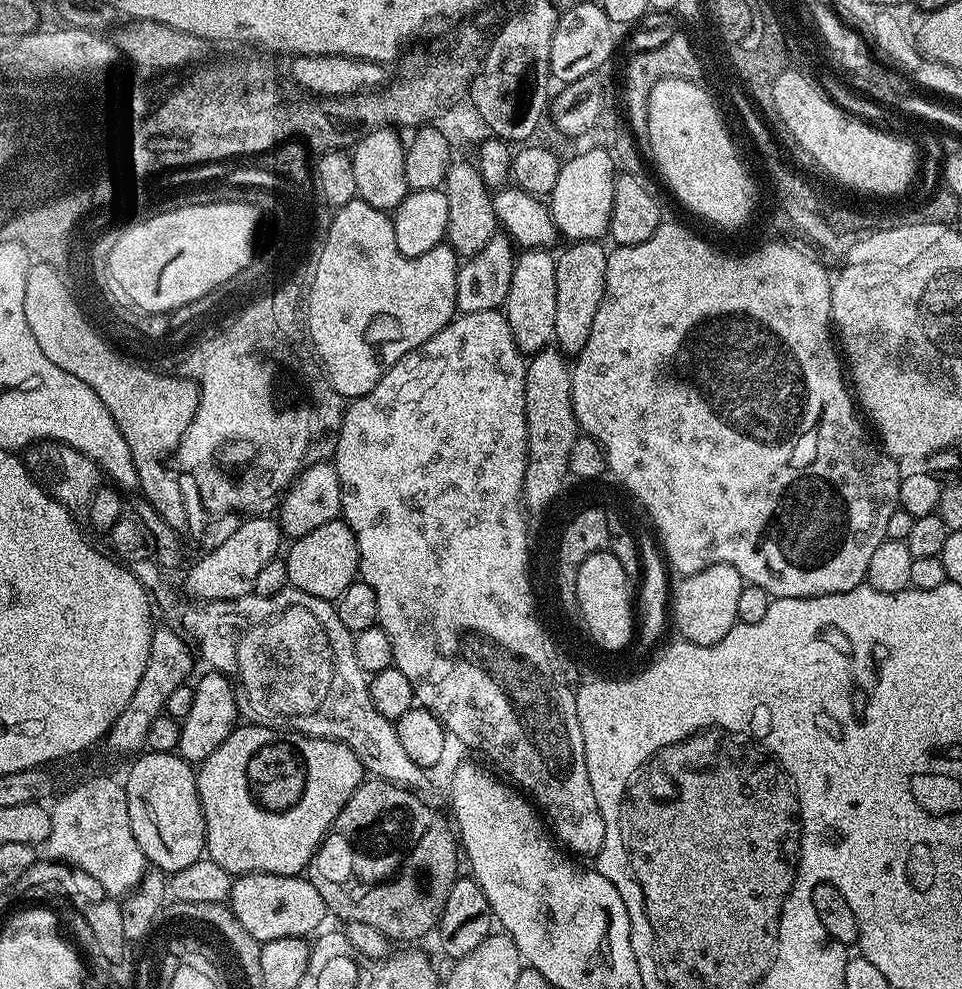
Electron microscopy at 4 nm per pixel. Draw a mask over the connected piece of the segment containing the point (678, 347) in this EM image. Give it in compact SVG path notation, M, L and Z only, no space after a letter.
M664 222L661 223L658 230L654 230L654 234L650 234L650 238L646 238L646 242L638 242L638 246L613 247L607 253L605 290L602 294L601 305L598 306L598 312L594 317L594 324L590 329L590 336L586 339L585 346L582 347L580 354L575 357L574 363L571 365L572 405L574 406L579 431L600 443L600 448L604 452L607 471L610 472L616 469L616 472L623 476L624 483L628 484L629 488L645 496L648 507L652 509L653 515L656 515L657 523L661 523L662 528L666 530L668 550L671 552L672 560L675 560L676 567L684 569L690 575L706 566L729 564L734 566L734 570L738 570L738 574L745 582L754 586L762 586L762 590L766 590L768 595L773 598L814 598L822 594L842 594L846 590L859 588L861 584L865 583L870 558L874 555L874 550L878 550L878 546L886 539L886 526L890 514L894 514L894 510L900 503L902 469L900 469L901 465L893 457L889 456L879 443L874 442L871 435L868 437L864 433L865 421L858 415L853 393L846 383L846 372L842 367L842 356L834 343L834 332L830 327L832 324L833 277L830 275L829 269L815 255L809 254L810 256L807 256L802 249L798 248L800 246L795 243L772 243L776 244L764 244L757 252L752 252L749 256L727 256L726 253L711 248L702 237L695 236L690 229L683 228L680 224Z

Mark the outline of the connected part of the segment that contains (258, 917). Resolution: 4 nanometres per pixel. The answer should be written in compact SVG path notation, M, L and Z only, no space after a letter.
M248 872L245 876L235 877L230 907L242 922L242 930L259 942L274 938L311 937L324 916L329 915L326 902L322 902L322 894L318 894L303 875L279 876L269 872Z

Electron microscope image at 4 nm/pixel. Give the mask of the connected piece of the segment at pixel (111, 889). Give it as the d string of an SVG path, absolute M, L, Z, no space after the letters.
M92 776L81 782L77 788L69 790L65 796L55 797L56 805L51 805L50 838L42 845L47 859L71 864L78 870L86 870L97 882L102 882L102 890L112 898L123 898L136 887L146 871L146 861L142 854L142 846L138 846L138 838L134 838L134 830L130 826L130 810L123 783L112 776Z

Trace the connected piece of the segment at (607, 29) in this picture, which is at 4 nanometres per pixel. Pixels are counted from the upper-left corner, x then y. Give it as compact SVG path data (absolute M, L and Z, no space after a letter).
M576 4L573 8L564 8L560 13L560 21L554 30L554 38L550 42L550 70L552 71L551 79L560 80L561 85L572 84L578 78L586 78L593 74L599 73L600 67L607 62L612 56L612 51L616 48L616 36L614 26L610 18L606 18L603 7L596 4Z

